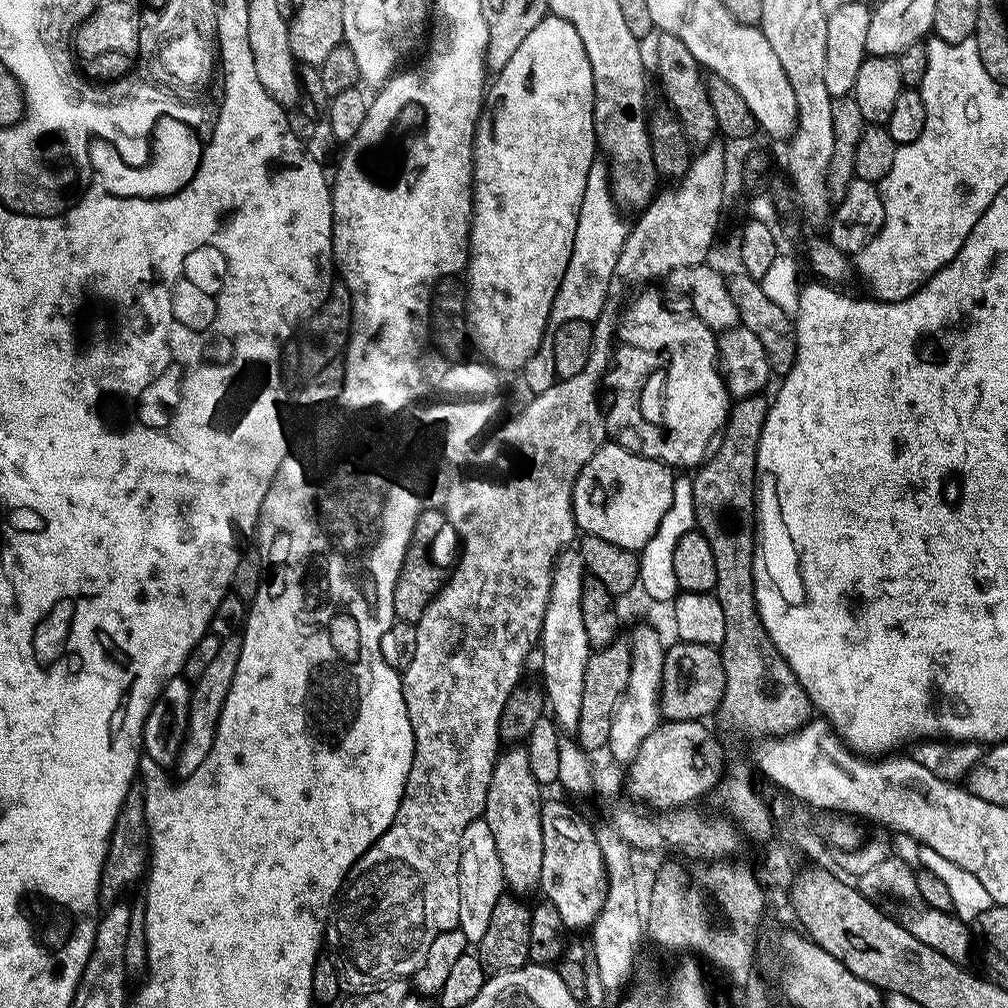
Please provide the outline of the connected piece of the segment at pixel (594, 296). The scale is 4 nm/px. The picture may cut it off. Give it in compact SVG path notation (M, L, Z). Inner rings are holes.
M596 162L592 165L590 174L586 178L586 194L582 194L582 206L578 210L578 230L574 234L574 250L570 254L570 266L566 266L566 274L562 278L562 286L554 298L554 306L550 310L548 319L549 329L555 330L562 326L562 322L571 320L587 320L596 322L601 319L600 314L605 311L604 304L610 295L616 275L618 254L622 254L624 240L628 236L629 221L624 221L625 213L621 211L612 199L612 185L610 183L610 169L607 163Z

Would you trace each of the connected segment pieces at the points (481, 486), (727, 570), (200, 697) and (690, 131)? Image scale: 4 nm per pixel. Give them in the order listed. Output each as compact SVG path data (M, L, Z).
M600 322L595 325L592 329L592 349L590 350L590 358L586 362L586 366L578 374L574 374L574 378L566 378L565 380L557 379L555 384L550 386L550 390L545 392L537 392L531 397L532 401L497 434L496 440L497 444L488 444L484 448L484 453L481 454L480 460L484 465L480 468L480 476L463 476L461 475L459 479L456 480L454 484L449 486L448 496L445 498L442 503L442 511L446 517L447 523L450 525L450 528L453 528L454 531L460 535L460 540L464 545L460 548L460 561L456 564L456 569L453 572L450 572L450 575L445 579L439 592L433 596L431 602L424 607L424 613L420 615L420 619L416 621L416 641L414 642L414 662L410 662L410 666L406 666L406 670L403 672L400 678L400 689L404 695L404 701L406 702L406 714L410 714L410 726L414 730L414 762L410 766L410 774L406 778L406 786L404 787L404 793L402 794L402 802L398 806L398 814L394 814L394 822L390 822L390 826L381 834L377 840L371 844L366 850L366 854L362 854L354 862L354 866L351 870L348 871L348 877L344 880L344 885L340 888L340 893L336 896L336 899L330 909L330 915L328 918L328 923L326 925L326 944L329 949L334 953L341 969L343 971L351 973L355 977L358 973L364 972L366 976L374 976L379 982L385 980L403 980L405 978L410 978L418 970L418 966L422 966L422 962L426 962L426 953L430 951L430 946L434 942L434 938L438 938L438 934L442 934L442 930L450 930L451 928L457 927L458 925L458 898L460 897L460 887L458 886L458 874L460 873L460 843L462 842L462 834L466 830L466 826L470 826L470 822L481 819L484 815L484 807L486 806L486 790L490 786L490 774L494 770L496 765L496 758L500 755L502 751L502 741L500 739L500 731L498 730L498 718L502 718L502 706L506 706L506 698L511 694L516 685L521 683L522 677L520 676L524 672L524 663L528 660L528 655L532 652L532 646L534 650L534 645L539 641L540 638L540 628L543 626L543 614L546 613L546 602L550 593L550 584L551 584L551 572L553 561L557 556L560 555L563 549L567 549L569 545L577 539L578 529L576 526L575 518L572 516L572 488L575 485L575 480L579 476L579 472L587 464L587 460L595 454L600 447L602 447L606 441L609 439L608 434L608 421L606 419L605 409L602 407L600 409L600 384L602 388L602 381L605 379L606 373L610 367L610 361L614 356L614 328L613 325L604 324L605 322Z
M764 394L747 396L729 407L728 422L722 429L714 451L695 469L691 477L696 511L695 527L704 535L706 542L710 542L710 554L714 554L714 566L718 570L714 594L722 606L722 615L726 618L726 634L718 646L724 667L724 697L719 711L724 712L725 718L734 727L741 728L744 732L757 732L755 735L760 738L786 736L789 732L796 732L808 723L814 712L810 698L806 690L802 690L794 670L790 670L782 654L778 654L774 642L770 642L770 634L762 626L754 598L752 559L756 549L756 455L758 438L762 434L770 403L769 397L766 397Z
M229 636L221 639L218 654L206 666L206 671L191 685L192 697L188 711L188 725L184 731L184 741L176 756L174 772L177 777L190 775L202 762L206 762L206 754L210 754L210 746L214 746L214 738L218 730L218 718L222 714L222 706L226 702L226 694L230 694L230 682L234 682L234 670L238 668L240 653L240 636Z
M660 32L655 37L656 40L656 76L660 79L660 88L664 91L667 103L670 105L676 117L680 120L680 125L684 127L684 133L689 141L696 146L708 146L713 143L712 135L717 135L716 119L714 118L714 108L710 106L708 97L708 85L705 73L700 64L686 50L686 45L679 38L674 38L674 34Z

